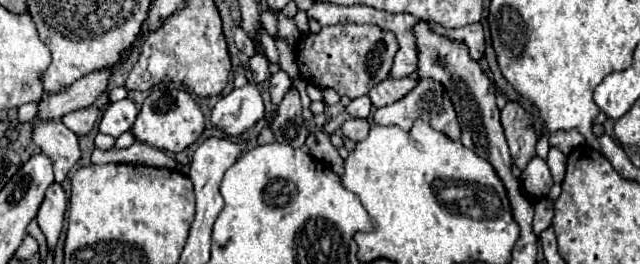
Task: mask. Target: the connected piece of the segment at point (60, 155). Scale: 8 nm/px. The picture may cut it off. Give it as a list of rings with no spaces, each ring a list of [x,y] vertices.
[[[35,120],[33,142],[53,160],[55,182],[61,184],[73,164],[79,160],[77,136],[61,120]]]

